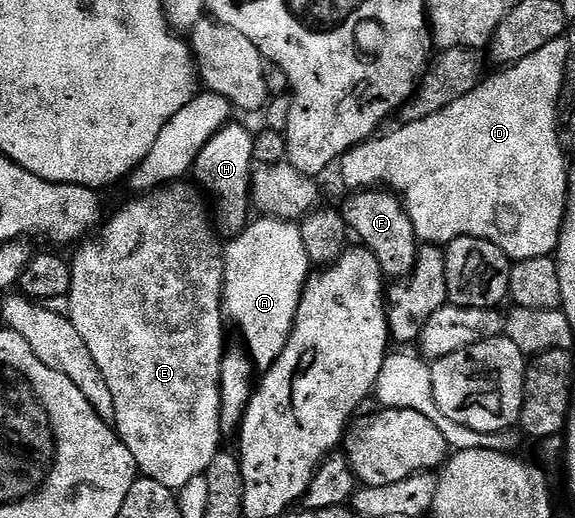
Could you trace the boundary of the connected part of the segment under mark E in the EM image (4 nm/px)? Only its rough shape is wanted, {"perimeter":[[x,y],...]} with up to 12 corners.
{"perimeter":[[140,194],[70,260],[116,435],[176,493],[221,449],[204,196]]}

